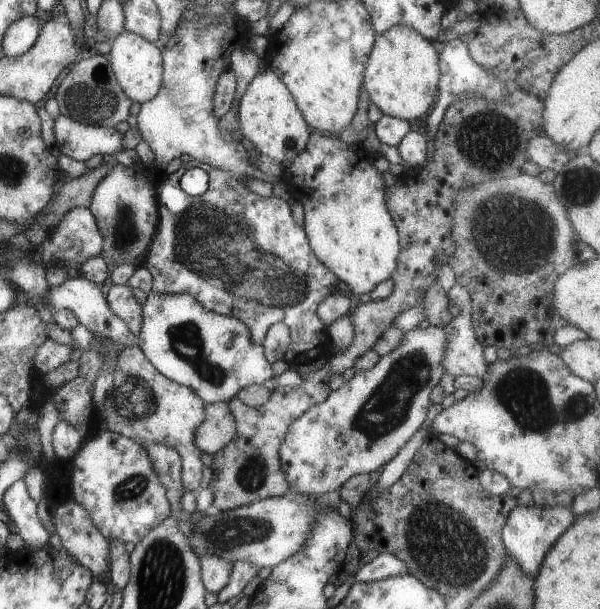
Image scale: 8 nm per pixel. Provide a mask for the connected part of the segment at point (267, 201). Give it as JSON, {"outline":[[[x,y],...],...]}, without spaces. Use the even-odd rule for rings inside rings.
{"outline":[[[195,159],[182,163],[173,173],[162,173],[154,188],[158,223],[143,258],[143,266],[152,276],[151,291],[187,293],[208,311],[238,318],[249,329],[250,339],[255,344],[261,345],[271,324],[283,322],[288,328],[290,339],[282,360],[290,366],[309,364],[320,356],[328,357],[333,353],[327,326],[319,320],[316,308],[320,300],[337,290],[338,277],[313,254],[303,226],[297,226],[291,217],[288,201],[273,195],[258,197],[248,191],[246,182],[239,175],[230,175],[229,171],[222,171]],[[193,167],[203,170],[208,176],[206,191],[199,196],[185,194],[180,187],[180,176]]]}

